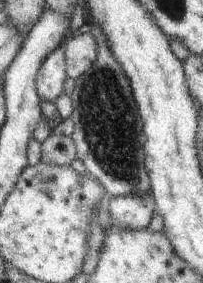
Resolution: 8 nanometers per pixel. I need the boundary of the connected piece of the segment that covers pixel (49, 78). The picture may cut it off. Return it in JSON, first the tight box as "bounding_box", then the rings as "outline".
{"bounding_box":[36,46,67,102],"outline":[[[61,46],[48,53],[36,75],[36,88],[40,100],[55,102],[63,94],[62,84],[67,79],[65,71],[65,52]]]}

